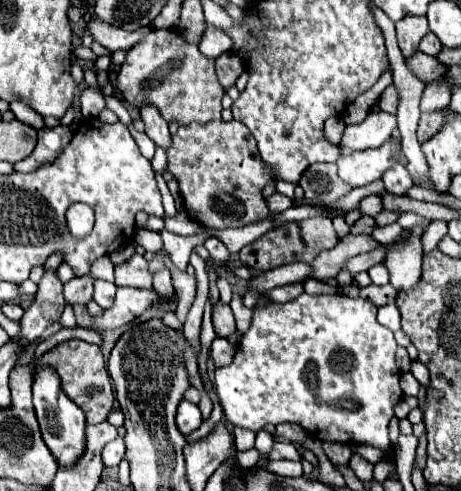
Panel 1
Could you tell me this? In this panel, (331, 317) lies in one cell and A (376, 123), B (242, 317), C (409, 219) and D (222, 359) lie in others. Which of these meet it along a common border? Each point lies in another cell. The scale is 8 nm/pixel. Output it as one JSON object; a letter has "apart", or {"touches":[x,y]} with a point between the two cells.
{"A":"apart","B":{"touches":[251,322]},"C":"apart","D":{"touches":[231,361]}}

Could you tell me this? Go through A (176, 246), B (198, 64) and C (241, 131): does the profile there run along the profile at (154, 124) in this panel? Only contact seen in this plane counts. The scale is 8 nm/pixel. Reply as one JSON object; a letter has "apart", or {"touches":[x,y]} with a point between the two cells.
{"A":"apart","B":{"touches":[158,109]},"C":{"touches":[171,142]}}

